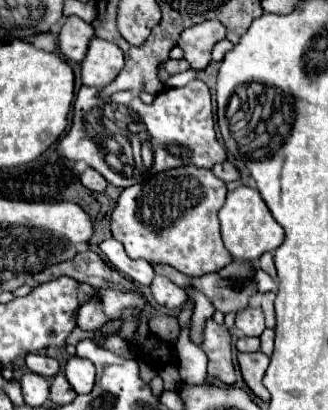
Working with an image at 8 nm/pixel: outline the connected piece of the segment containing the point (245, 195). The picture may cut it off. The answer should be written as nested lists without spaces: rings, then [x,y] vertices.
[[[246,185],[236,187],[226,195],[226,203],[218,213],[222,225],[222,241],[234,259],[254,261],[266,251],[274,251],[284,241],[282,227],[272,219],[268,207],[264,207],[260,193]]]

